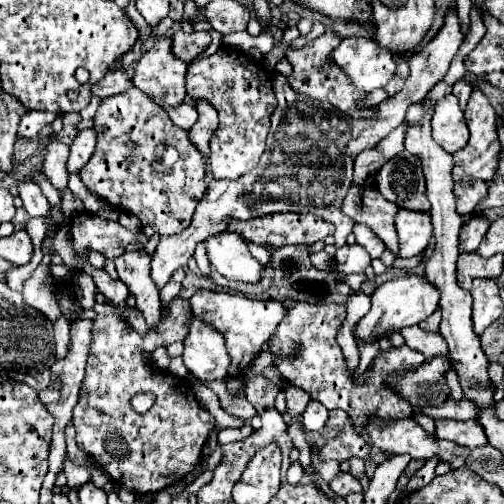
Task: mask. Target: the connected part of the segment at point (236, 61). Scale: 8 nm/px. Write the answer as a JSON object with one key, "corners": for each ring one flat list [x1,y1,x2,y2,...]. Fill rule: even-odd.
{"corners":[[221,48,215,54,199,58,189,66,187,92,193,98,209,100,219,114,219,126,209,142,209,166,213,178,239,180,243,174,257,166,265,150,265,140,273,116,271,112,277,108,271,76,259,64,253,64,249,60,241,62,239,50]]}

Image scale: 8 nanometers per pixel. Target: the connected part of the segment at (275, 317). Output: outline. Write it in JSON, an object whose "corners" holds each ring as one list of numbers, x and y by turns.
{"corners":[[197,290,189,304,195,316,203,318,225,336,225,346,233,360,233,374,243,374,245,366,249,366,249,362,261,352,261,346,275,334,279,322,287,314,281,300,253,300,243,294,213,290]]}

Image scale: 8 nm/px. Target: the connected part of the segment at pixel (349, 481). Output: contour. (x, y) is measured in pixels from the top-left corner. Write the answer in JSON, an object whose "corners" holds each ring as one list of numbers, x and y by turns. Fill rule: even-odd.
{"corners":[[337,472,337,476,331,480,329,488,339,494,339,496,347,496,351,492,361,492,361,484,357,482,355,476,351,476,351,472]]}

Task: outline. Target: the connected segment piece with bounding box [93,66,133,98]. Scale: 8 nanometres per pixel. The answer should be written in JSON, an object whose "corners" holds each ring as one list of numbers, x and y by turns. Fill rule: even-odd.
{"corners":[[117,66,115,70,107,72,107,76,97,84,95,88,95,94,93,96,99,96,99,98,109,98,109,96,115,96,115,94,121,94,125,90,133,88,133,82,131,78,127,76,127,72]]}

